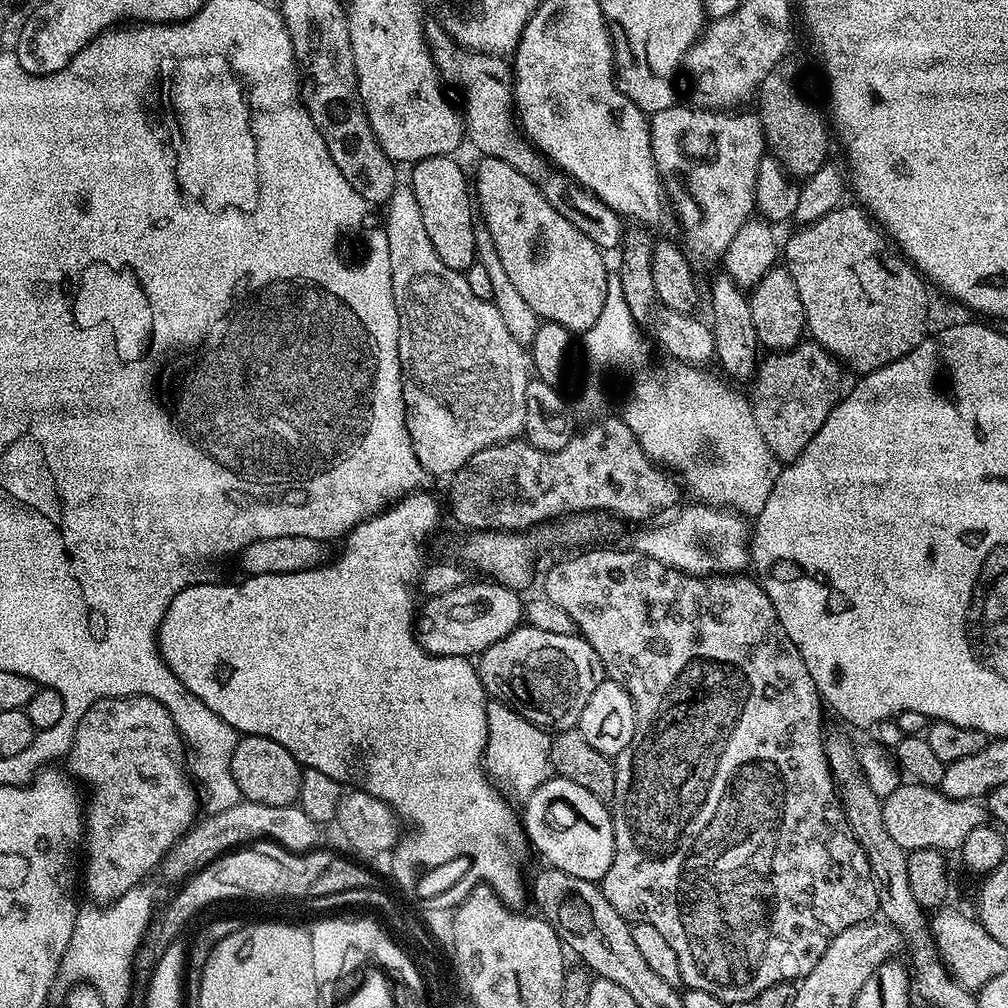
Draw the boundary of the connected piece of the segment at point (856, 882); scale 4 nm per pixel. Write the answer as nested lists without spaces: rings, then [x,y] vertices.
[[[604,546],[592,547],[584,550],[589,550],[589,552],[584,552],[581,556],[572,556],[569,560],[558,561],[545,574],[542,592],[550,602],[558,602],[558,606],[562,606],[562,610],[566,610],[566,614],[570,614],[570,618],[574,618],[577,633],[583,636],[586,642],[590,642],[590,646],[594,646],[594,654],[598,654],[598,658],[602,662],[605,677],[618,682],[618,686],[622,686],[622,690],[626,690],[626,694],[630,694],[632,705],[636,711],[634,734],[630,738],[626,750],[622,750],[614,758],[616,777],[614,778],[614,798],[610,802],[612,829],[614,830],[614,858],[610,862],[610,870],[606,870],[606,874],[604,875],[602,891],[606,896],[607,902],[610,902],[610,905],[614,906],[614,910],[624,920],[631,922],[633,925],[649,923],[650,926],[654,926],[662,934],[663,938],[666,938],[666,942],[670,944],[671,949],[677,954],[680,979],[687,987],[706,990],[709,994],[714,994],[718,997],[719,1000],[723,1000],[725,1005],[744,1003],[747,1000],[755,1001],[760,992],[770,986],[803,980],[806,974],[810,974],[810,970],[814,970],[814,966],[818,966],[818,958],[822,958],[826,946],[834,937],[842,934],[842,930],[846,930],[850,926],[871,921],[878,912],[876,906],[878,894],[874,890],[874,882],[870,874],[870,862],[866,862],[866,854],[850,830],[848,820],[844,816],[844,809],[840,807],[840,798],[836,790],[836,784],[832,781],[832,771],[828,769],[826,727],[824,728],[823,722],[820,721],[820,708],[822,709],[820,691],[814,686],[814,678],[810,678],[810,670],[806,670],[806,662],[802,662],[802,654],[798,654],[794,642],[790,642],[790,634],[786,634],[786,630],[782,630],[782,622],[778,622],[778,614],[774,610],[770,598],[751,575],[732,574],[727,578],[687,576],[686,573],[680,572],[677,568],[666,566],[662,562],[658,562],[654,558],[650,558],[646,554],[635,550],[619,552],[616,548],[600,548]]]

